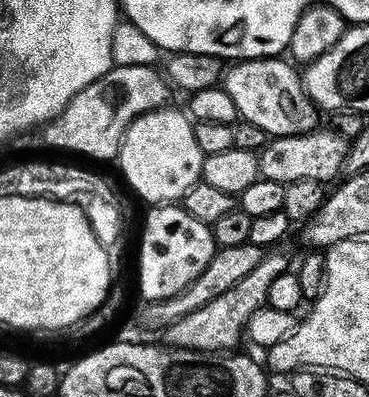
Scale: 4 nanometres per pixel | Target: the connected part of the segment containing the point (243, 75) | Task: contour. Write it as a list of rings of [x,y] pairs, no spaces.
[[[259,57],[258,59],[229,64],[223,70],[222,87],[226,91],[226,95],[230,95],[230,99],[234,99],[237,118],[241,122],[244,120],[246,124],[253,125],[254,128],[268,133],[269,138],[308,133],[321,124],[321,110],[313,105],[308,98],[308,94],[305,93],[301,74],[299,72],[295,73],[291,69],[293,66],[287,60],[285,61],[280,57]]]

